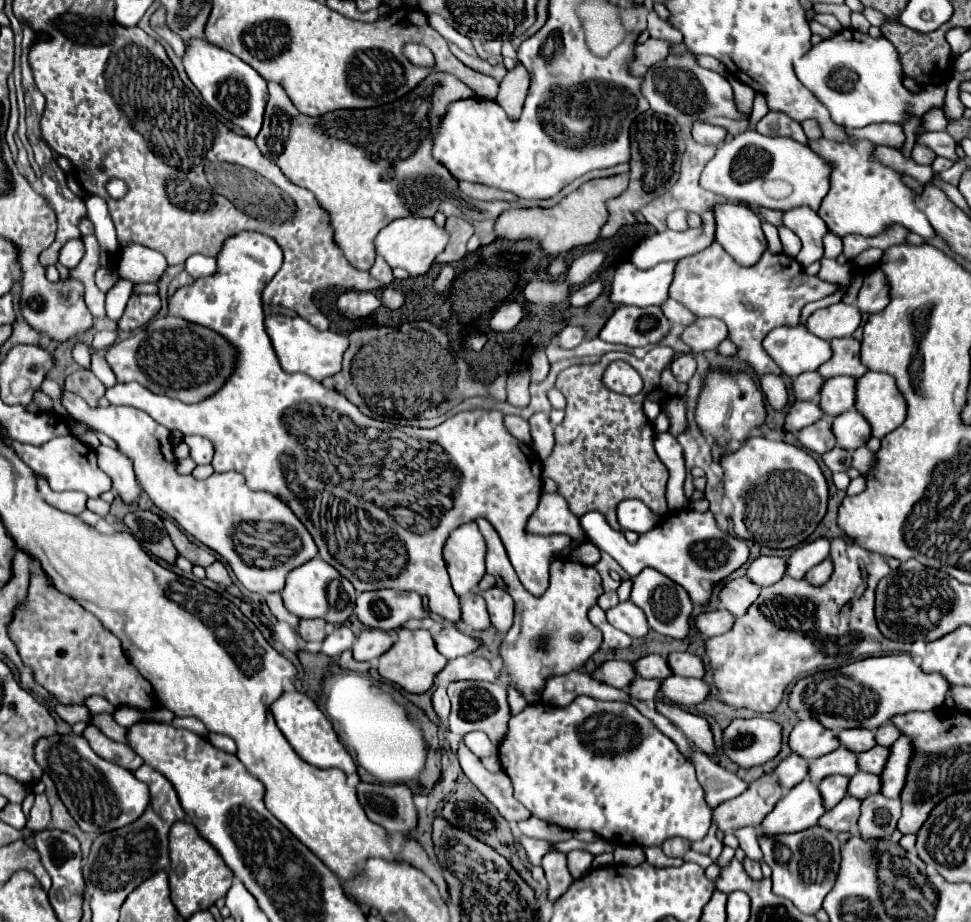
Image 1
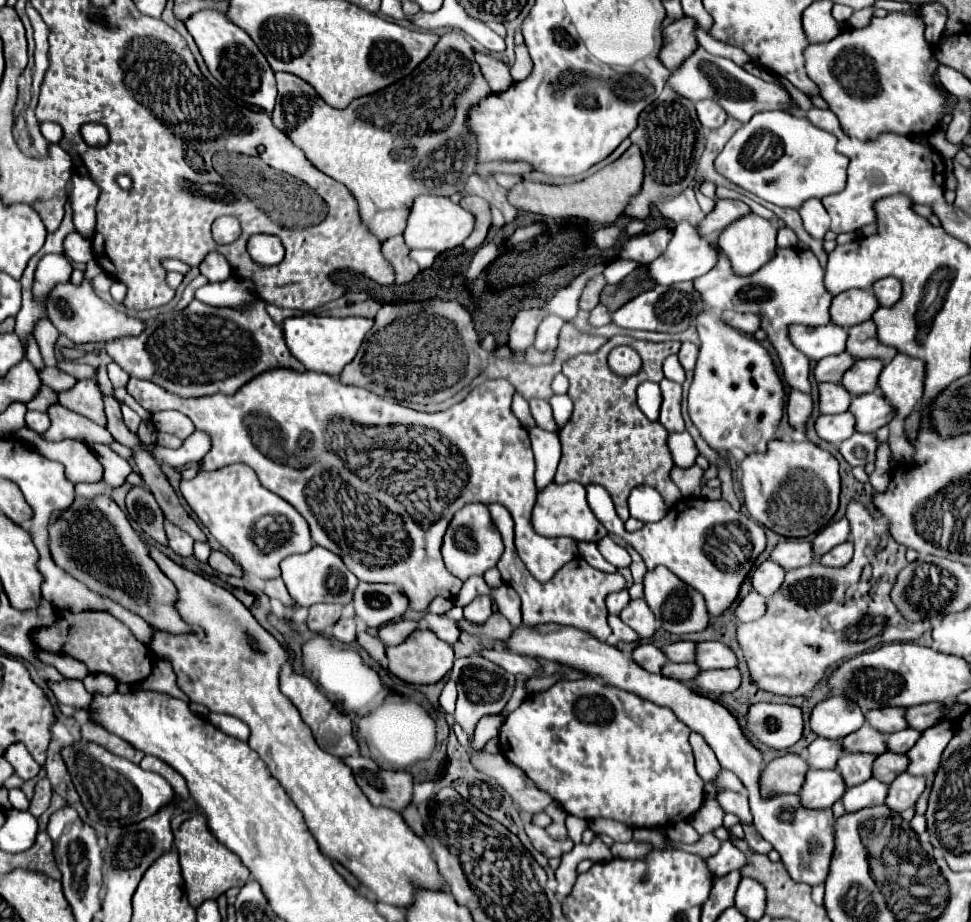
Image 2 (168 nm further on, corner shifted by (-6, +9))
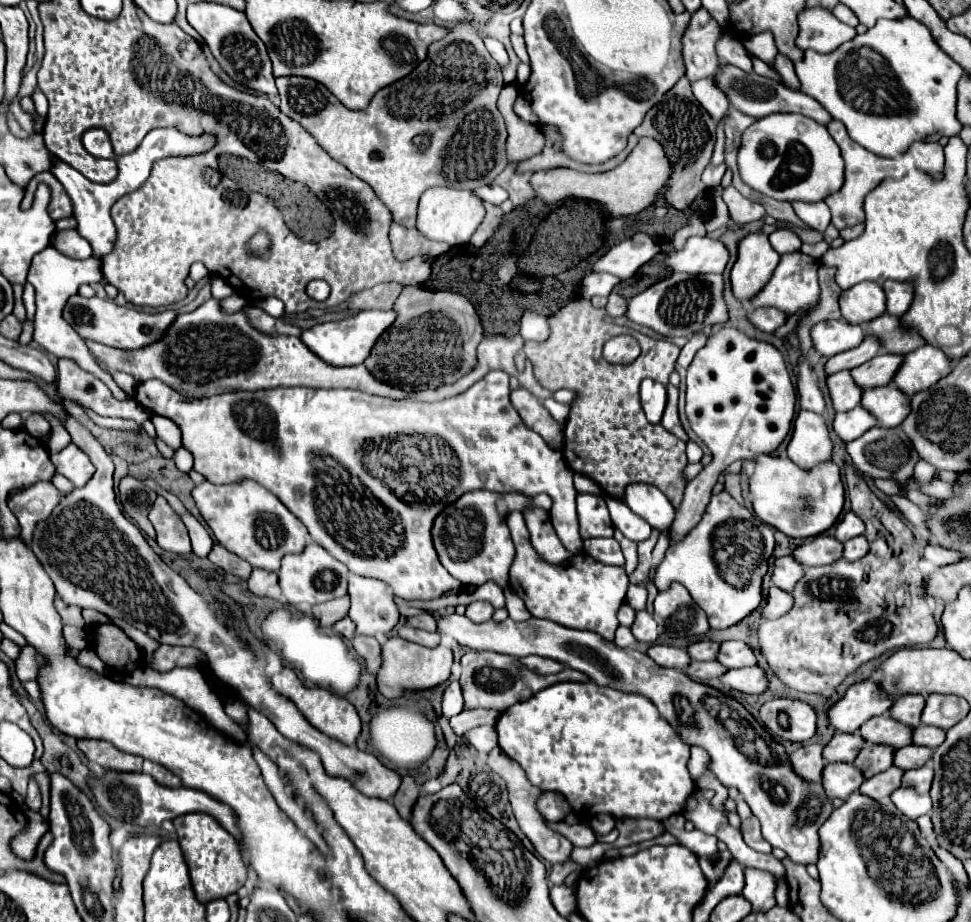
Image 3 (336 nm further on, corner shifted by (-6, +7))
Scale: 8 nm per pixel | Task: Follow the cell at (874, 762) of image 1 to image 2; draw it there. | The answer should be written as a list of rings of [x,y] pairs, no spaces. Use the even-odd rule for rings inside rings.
[[[904,729],[904,731],[896,731],[888,735],[888,751],[908,751],[910,747],[914,747],[914,743],[922,737],[922,731],[916,729]]]

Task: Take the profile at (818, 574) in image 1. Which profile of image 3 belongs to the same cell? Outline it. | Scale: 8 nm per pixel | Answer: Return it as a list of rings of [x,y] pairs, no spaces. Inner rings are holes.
[[[858,535],[858,537],[854,537],[854,539],[850,539],[850,541],[844,543],[842,557],[846,561],[856,561],[856,559],[864,557],[866,553],[868,553],[868,541],[866,541],[864,535]]]

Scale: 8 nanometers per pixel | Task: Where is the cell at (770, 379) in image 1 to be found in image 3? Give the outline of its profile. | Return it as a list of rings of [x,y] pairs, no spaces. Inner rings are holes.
[[[800,409],[794,419],[792,439],[788,443],[788,457],[796,465],[802,465],[802,469],[812,469],[818,463],[828,461],[830,453],[832,441],[822,415]]]

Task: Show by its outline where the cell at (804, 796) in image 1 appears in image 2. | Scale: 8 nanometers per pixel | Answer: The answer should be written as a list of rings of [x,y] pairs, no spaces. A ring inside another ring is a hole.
[[[810,769],[800,791],[804,807],[832,807],[846,793],[846,783],[836,769]]]

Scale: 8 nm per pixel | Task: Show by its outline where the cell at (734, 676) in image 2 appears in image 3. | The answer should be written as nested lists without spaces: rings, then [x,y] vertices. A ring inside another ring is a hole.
[[[760,667],[730,669],[720,677],[720,681],[740,693],[762,693],[766,689],[766,677]]]

